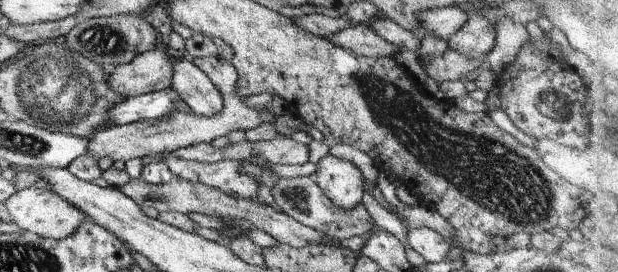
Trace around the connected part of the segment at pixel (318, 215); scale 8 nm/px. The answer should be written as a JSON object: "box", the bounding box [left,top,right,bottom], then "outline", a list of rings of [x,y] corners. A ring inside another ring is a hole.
{"box":[270,176,375,240],"outline":[[[311,176],[278,177],[270,189],[275,205],[288,216],[297,220],[301,225],[310,227],[329,237],[337,237],[339,240],[363,235],[374,229],[375,224],[361,202],[354,208],[344,210],[334,206],[330,199],[319,189]]]}

